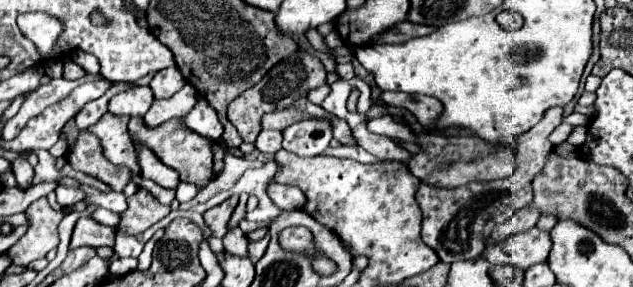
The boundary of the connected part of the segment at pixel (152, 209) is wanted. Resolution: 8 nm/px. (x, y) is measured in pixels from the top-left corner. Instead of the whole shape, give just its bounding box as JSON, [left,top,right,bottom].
[114,189,168,237]

